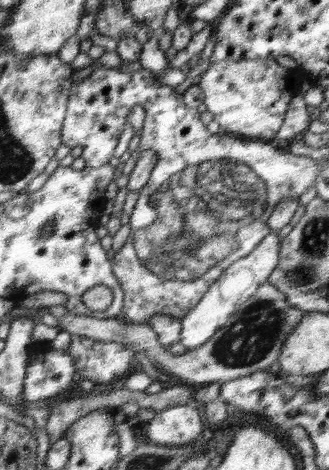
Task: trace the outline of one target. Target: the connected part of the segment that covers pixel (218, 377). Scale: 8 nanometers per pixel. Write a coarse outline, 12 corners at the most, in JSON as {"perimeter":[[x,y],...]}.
{"perimeter":[[271,283],[203,346],[167,353],[145,323],[68,311],[59,328],[143,351],[191,384],[229,382],[279,361],[309,311]]}

